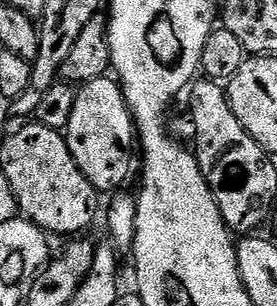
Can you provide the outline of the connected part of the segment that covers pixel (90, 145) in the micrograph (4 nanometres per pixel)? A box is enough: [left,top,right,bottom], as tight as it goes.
[65,78,137,193]

